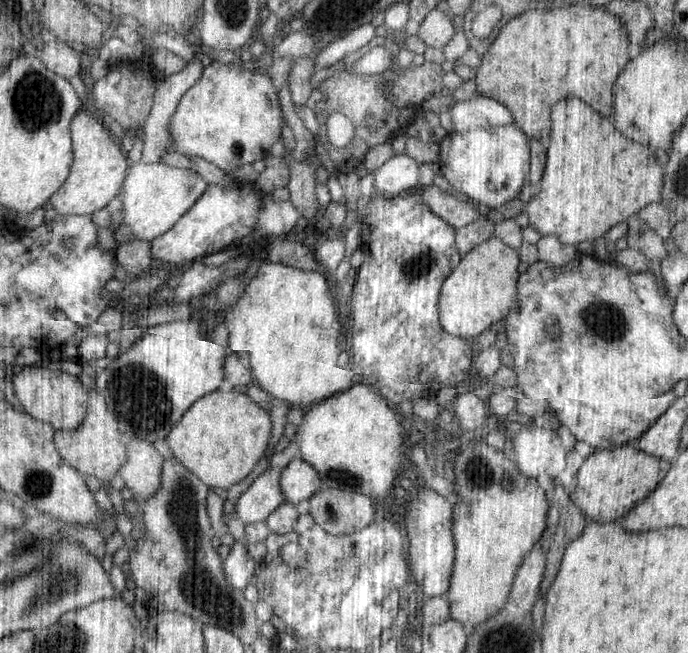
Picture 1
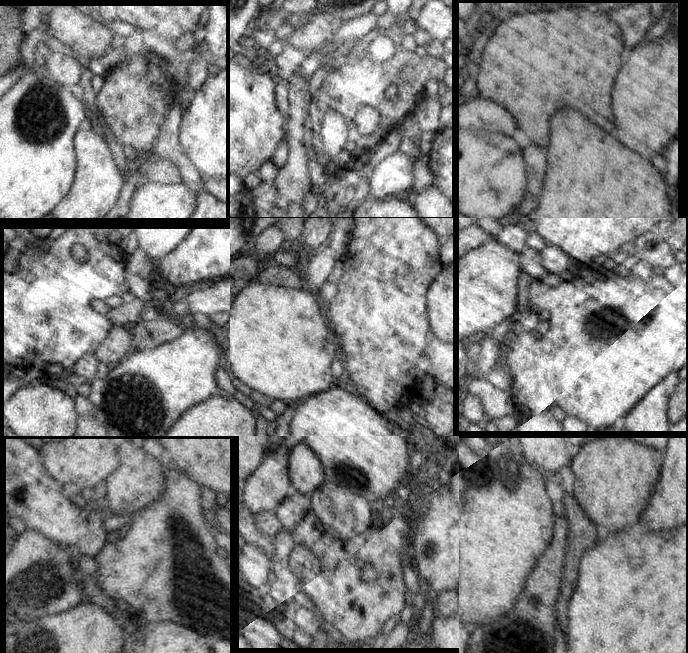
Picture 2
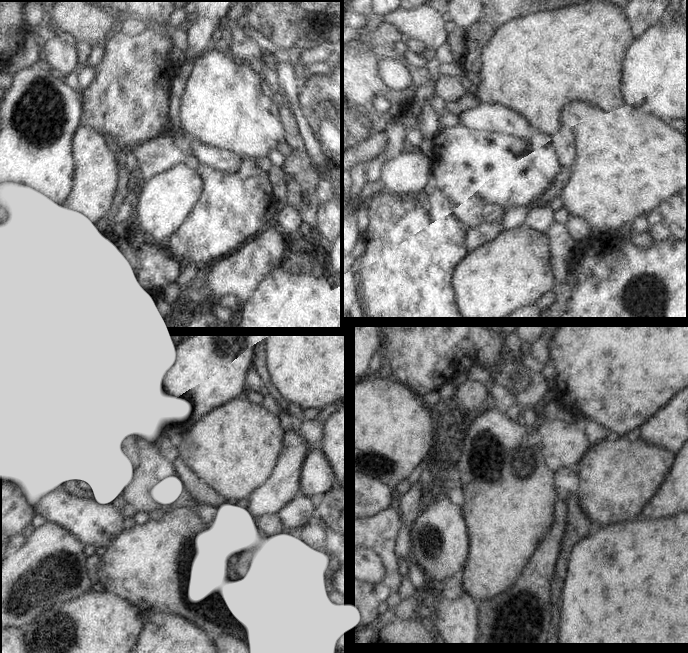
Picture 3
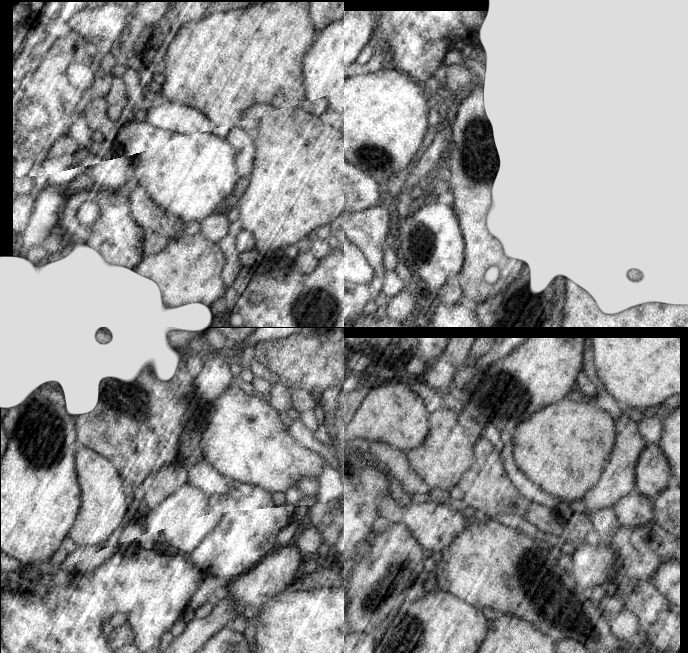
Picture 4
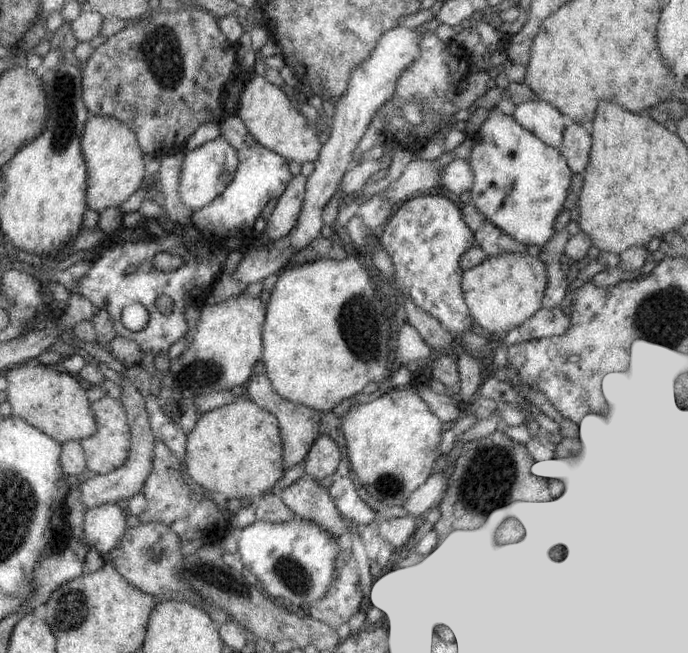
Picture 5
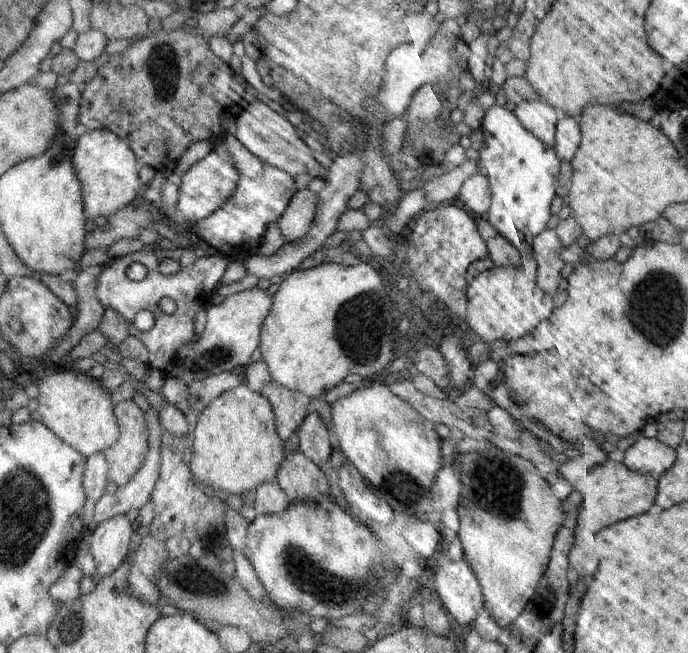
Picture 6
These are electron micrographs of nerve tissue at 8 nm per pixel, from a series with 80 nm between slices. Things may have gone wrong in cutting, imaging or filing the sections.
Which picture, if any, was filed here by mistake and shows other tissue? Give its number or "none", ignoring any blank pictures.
none

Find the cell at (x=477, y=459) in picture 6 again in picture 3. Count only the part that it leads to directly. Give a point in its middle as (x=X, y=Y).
(x=509, y=493)

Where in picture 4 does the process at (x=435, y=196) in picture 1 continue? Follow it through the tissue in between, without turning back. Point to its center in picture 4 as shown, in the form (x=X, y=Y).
(x=149, y=217)

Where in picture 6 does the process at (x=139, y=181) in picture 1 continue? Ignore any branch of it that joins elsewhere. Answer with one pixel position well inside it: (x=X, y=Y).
(x=207, y=184)

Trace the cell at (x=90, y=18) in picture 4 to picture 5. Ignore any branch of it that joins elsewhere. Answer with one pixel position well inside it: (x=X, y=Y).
(x=456, y=10)

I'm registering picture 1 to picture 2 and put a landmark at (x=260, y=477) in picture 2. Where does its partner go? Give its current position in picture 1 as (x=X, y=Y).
(x=257, y=485)

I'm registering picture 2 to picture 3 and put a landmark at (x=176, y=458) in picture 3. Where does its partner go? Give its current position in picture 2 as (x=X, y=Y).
(x=161, y=452)

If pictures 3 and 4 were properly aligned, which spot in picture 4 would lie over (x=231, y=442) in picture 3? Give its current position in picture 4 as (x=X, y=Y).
(x=560, y=440)

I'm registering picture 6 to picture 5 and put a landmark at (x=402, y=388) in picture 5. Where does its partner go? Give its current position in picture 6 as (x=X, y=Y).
(x=385, y=382)

